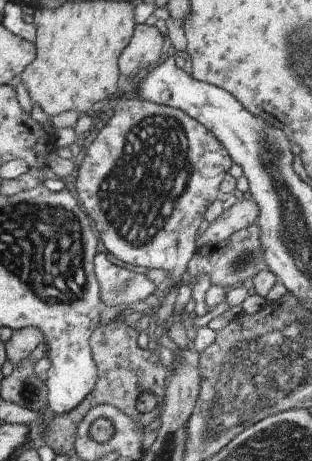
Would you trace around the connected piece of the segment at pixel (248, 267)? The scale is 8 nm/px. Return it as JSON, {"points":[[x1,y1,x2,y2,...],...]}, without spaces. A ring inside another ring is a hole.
{"points":[[252,224,232,234,223,244,206,246,200,253,196,253,195,258,188,263,185,282,194,283,198,275,205,271,210,276,211,284,218,284,227,291,233,287,242,286,243,281,248,277,252,278,263,269,266,270,267,265,259,242,259,227,257,224]]}

